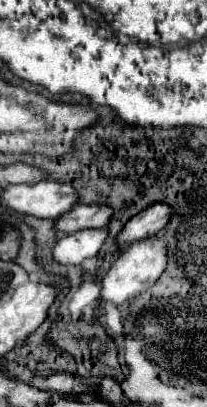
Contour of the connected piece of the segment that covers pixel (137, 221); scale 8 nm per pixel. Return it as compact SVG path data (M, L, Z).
M153 204L149 208L145 208L143 212L139 212L137 216L133 216L123 232L117 236L117 240L121 244L131 244L135 240L141 238L151 238L155 236L159 230L163 230L163 226L171 220L171 214L175 214L167 204Z

